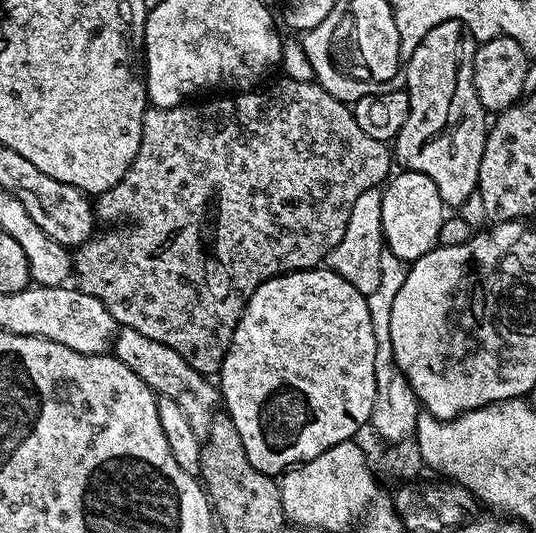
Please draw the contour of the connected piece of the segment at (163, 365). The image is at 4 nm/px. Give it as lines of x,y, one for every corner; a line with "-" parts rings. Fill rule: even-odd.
120,327
114,340
114,354
118,361
125,363
130,370
138,373
142,381
157,396
165,395
170,401
176,402
182,413
186,413
186,421
190,421
190,429
198,433
201,441
207,439
210,421
218,407
218,391
212,387
205,376
198,373
198,369
190,366
185,359
178,357
174,349
160,341
154,341
154,337
146,337
138,333
138,329

